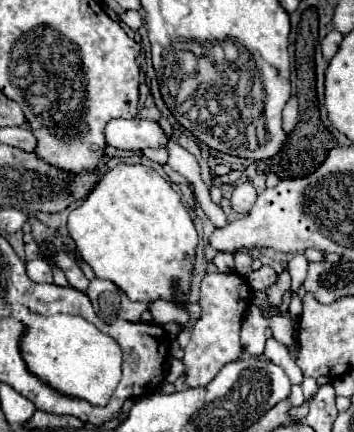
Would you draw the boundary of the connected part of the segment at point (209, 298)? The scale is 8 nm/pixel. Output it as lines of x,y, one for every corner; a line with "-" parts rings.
211,272
203,278
201,282
201,318
197,320
197,328
193,328
191,332
191,340
189,340
189,346
185,348
185,356
183,356
183,362
185,362
185,376
187,376
187,384
189,386
207,386
217,372
211,372
211,368
221,368
225,362
231,362
231,360
238,359
243,353
242,344
240,341
240,331
247,308
250,304
243,304
253,298
249,298
252,289
245,280
241,278
239,274
221,274
221,272

